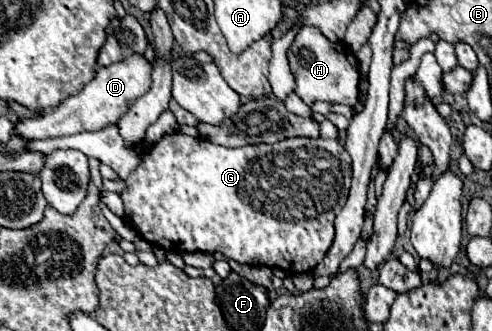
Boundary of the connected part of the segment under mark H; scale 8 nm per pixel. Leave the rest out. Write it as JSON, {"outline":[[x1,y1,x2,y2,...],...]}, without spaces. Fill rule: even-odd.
{"outline":[[303,26,291,48,287,50,289,66,295,76,295,94,305,102,313,104,317,100,337,102,345,106,355,106,359,102,359,68,353,52,343,42,329,42,317,28]]}

